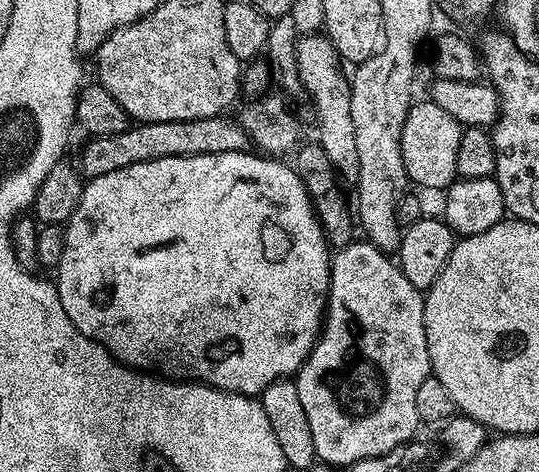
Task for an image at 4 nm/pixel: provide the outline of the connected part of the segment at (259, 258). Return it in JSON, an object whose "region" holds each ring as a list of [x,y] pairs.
{"region":[[[255,151],[162,157],[121,167],[121,171],[109,171],[109,175],[90,178],[83,186],[83,194],[71,218],[65,222],[65,251],[61,251],[61,263],[57,266],[61,307],[65,307],[65,315],[69,315],[73,327],[77,327],[81,335],[109,350],[122,365],[180,383],[198,383],[226,393],[258,398],[269,383],[294,378],[306,363],[323,328],[333,253],[305,191],[305,183],[301,183],[294,168],[285,162]]]}

